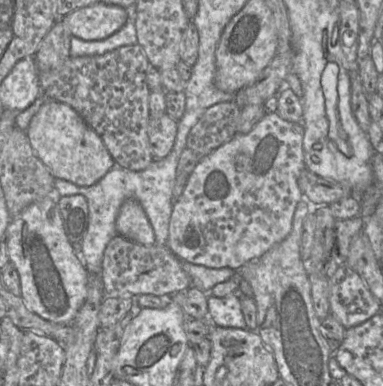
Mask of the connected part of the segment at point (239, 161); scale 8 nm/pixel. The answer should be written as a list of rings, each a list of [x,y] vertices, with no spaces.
[[[272,113],[263,116],[249,133],[236,134],[230,141],[200,159],[193,172],[189,175],[187,185],[182,195],[173,205],[167,245],[169,250],[172,251],[179,260],[186,260],[196,265],[202,265],[209,268],[231,268],[233,270],[238,270],[247,262],[261,257],[275,245],[283,241],[292,229],[293,216],[297,204],[304,199],[298,186],[299,176],[301,172],[306,169],[304,162],[303,137],[304,126],[302,122],[290,122],[281,118],[277,113]]]

